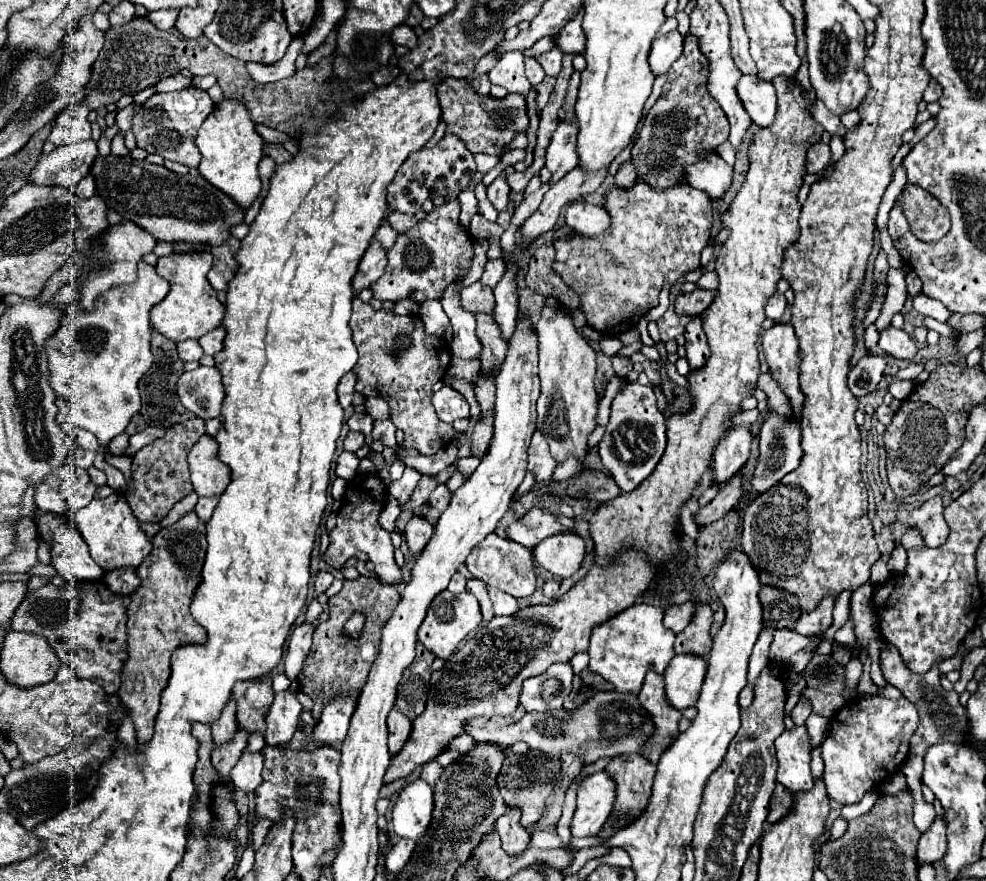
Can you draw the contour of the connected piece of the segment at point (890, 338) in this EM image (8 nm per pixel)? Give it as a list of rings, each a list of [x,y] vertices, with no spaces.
[[[888,325],[886,329],[880,331],[880,343],[878,343],[888,355],[898,357],[898,359],[912,359],[918,351],[918,345],[914,339],[904,331],[904,329],[894,329]]]

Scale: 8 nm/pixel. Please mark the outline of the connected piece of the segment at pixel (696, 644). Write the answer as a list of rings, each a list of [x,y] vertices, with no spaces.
[[[706,603],[694,605],[694,617],[690,619],[688,627],[676,635],[674,651],[676,653],[694,653],[694,655],[708,655],[712,647],[710,637],[712,625],[712,609]]]

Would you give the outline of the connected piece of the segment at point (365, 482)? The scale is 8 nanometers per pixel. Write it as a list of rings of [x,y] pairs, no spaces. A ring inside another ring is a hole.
[[[356,473],[354,479],[348,481],[346,493],[342,499],[344,499],[344,503],[342,503],[342,509],[338,511],[336,527],[330,531],[330,545],[324,553],[324,561],[332,569],[340,569],[348,559],[354,557],[357,552],[363,551],[374,563],[378,579],[382,583],[392,585],[392,583],[400,581],[402,571],[394,561],[394,547],[390,541],[390,533],[378,525],[378,517],[388,499],[386,487],[382,485],[382,479],[378,477],[378,473]]]

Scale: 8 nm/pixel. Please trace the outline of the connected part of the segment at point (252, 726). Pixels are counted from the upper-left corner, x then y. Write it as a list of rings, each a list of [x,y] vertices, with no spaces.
[[[258,677],[252,681],[238,681],[232,689],[232,695],[238,705],[238,723],[240,727],[254,733],[256,729],[266,729],[264,715],[270,709],[270,703],[274,699],[272,693],[272,679],[270,677]]]

